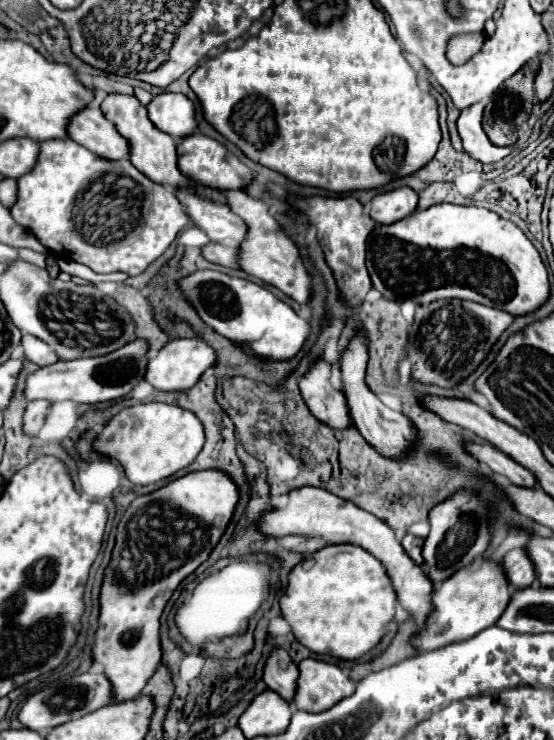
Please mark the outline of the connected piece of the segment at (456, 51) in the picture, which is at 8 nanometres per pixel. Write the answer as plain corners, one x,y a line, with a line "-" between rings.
461,33
449,39
447,43
447,59
451,65
463,65
479,47
483,45
483,33

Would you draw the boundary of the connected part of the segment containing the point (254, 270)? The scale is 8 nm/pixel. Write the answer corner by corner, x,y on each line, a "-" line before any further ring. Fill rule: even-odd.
225,189
221,193
225,195
229,209
247,223
247,235
237,247
239,249
239,257
237,257
239,269
269,283
269,285
273,285
273,287
277,287
277,289
281,289
293,301
305,305
309,299
309,277
305,273
305,267
301,263
301,257
299,257
295,243
277,225
275,217
269,213
267,205
259,199
245,195
243,191
227,191

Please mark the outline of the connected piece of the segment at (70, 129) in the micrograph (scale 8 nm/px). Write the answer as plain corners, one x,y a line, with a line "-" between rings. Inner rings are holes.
87,105
77,111
67,123
67,135
103,159
115,161
129,155
129,143
105,119
99,105

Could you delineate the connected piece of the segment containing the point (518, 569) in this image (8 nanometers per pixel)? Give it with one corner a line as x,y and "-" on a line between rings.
523,547
507,551
505,557
501,559
501,567
503,567
503,571
505,571
507,579
509,579
509,585
513,589
529,587
535,581
533,563
529,561
529,557
527,557

